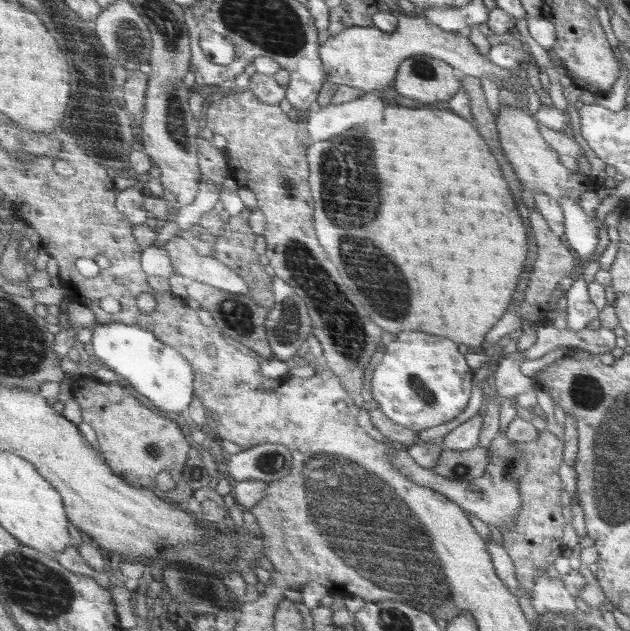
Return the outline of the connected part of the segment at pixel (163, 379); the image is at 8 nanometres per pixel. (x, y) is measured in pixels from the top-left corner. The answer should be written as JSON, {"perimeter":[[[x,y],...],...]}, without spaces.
{"perimeter":[[[124,321],[98,324],[93,337],[95,354],[107,368],[113,370],[123,382],[132,382],[136,390],[156,402],[166,412],[186,412],[194,391],[194,373],[189,362],[174,348],[162,342],[158,336],[139,325],[128,325]]]}

